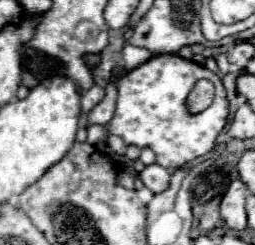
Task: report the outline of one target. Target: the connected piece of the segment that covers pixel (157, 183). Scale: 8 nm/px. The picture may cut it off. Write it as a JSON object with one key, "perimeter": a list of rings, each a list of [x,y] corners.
{"perimeter":[[[149,165],[139,173],[139,177],[147,189],[151,189],[153,193],[161,193],[169,187],[171,173],[161,165]]]}

